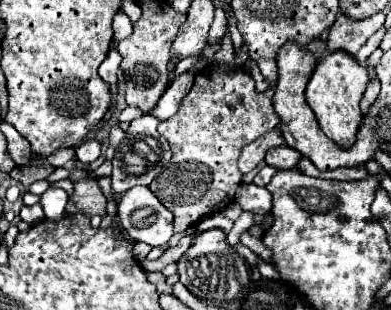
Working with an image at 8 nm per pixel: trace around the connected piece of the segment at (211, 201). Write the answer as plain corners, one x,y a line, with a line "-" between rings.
211,64
211,66
203,68
201,72
197,72
195,82
193,82
191,90
187,92
187,96
181,100
177,114
159,124
159,134
165,136
165,140
169,142
173,156
163,166
163,170
155,178
155,182
149,184
151,192
175,214
175,222
173,222
175,232
195,226
195,222
201,216
221,212
233,202
235,190
243,178
237,168
237,158
241,154
241,148
245,144
253,142
255,138
263,136
277,124
279,124
279,116
273,110
271,98
267,98
265,94
259,94
255,90
255,82
245,68
225,70
217,64

